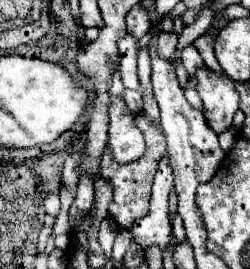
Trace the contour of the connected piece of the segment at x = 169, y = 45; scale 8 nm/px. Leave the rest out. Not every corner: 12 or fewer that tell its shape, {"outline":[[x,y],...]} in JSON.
{"outline":[[161,32],[157,38],[157,54],[171,60],[177,46],[175,32]]}

